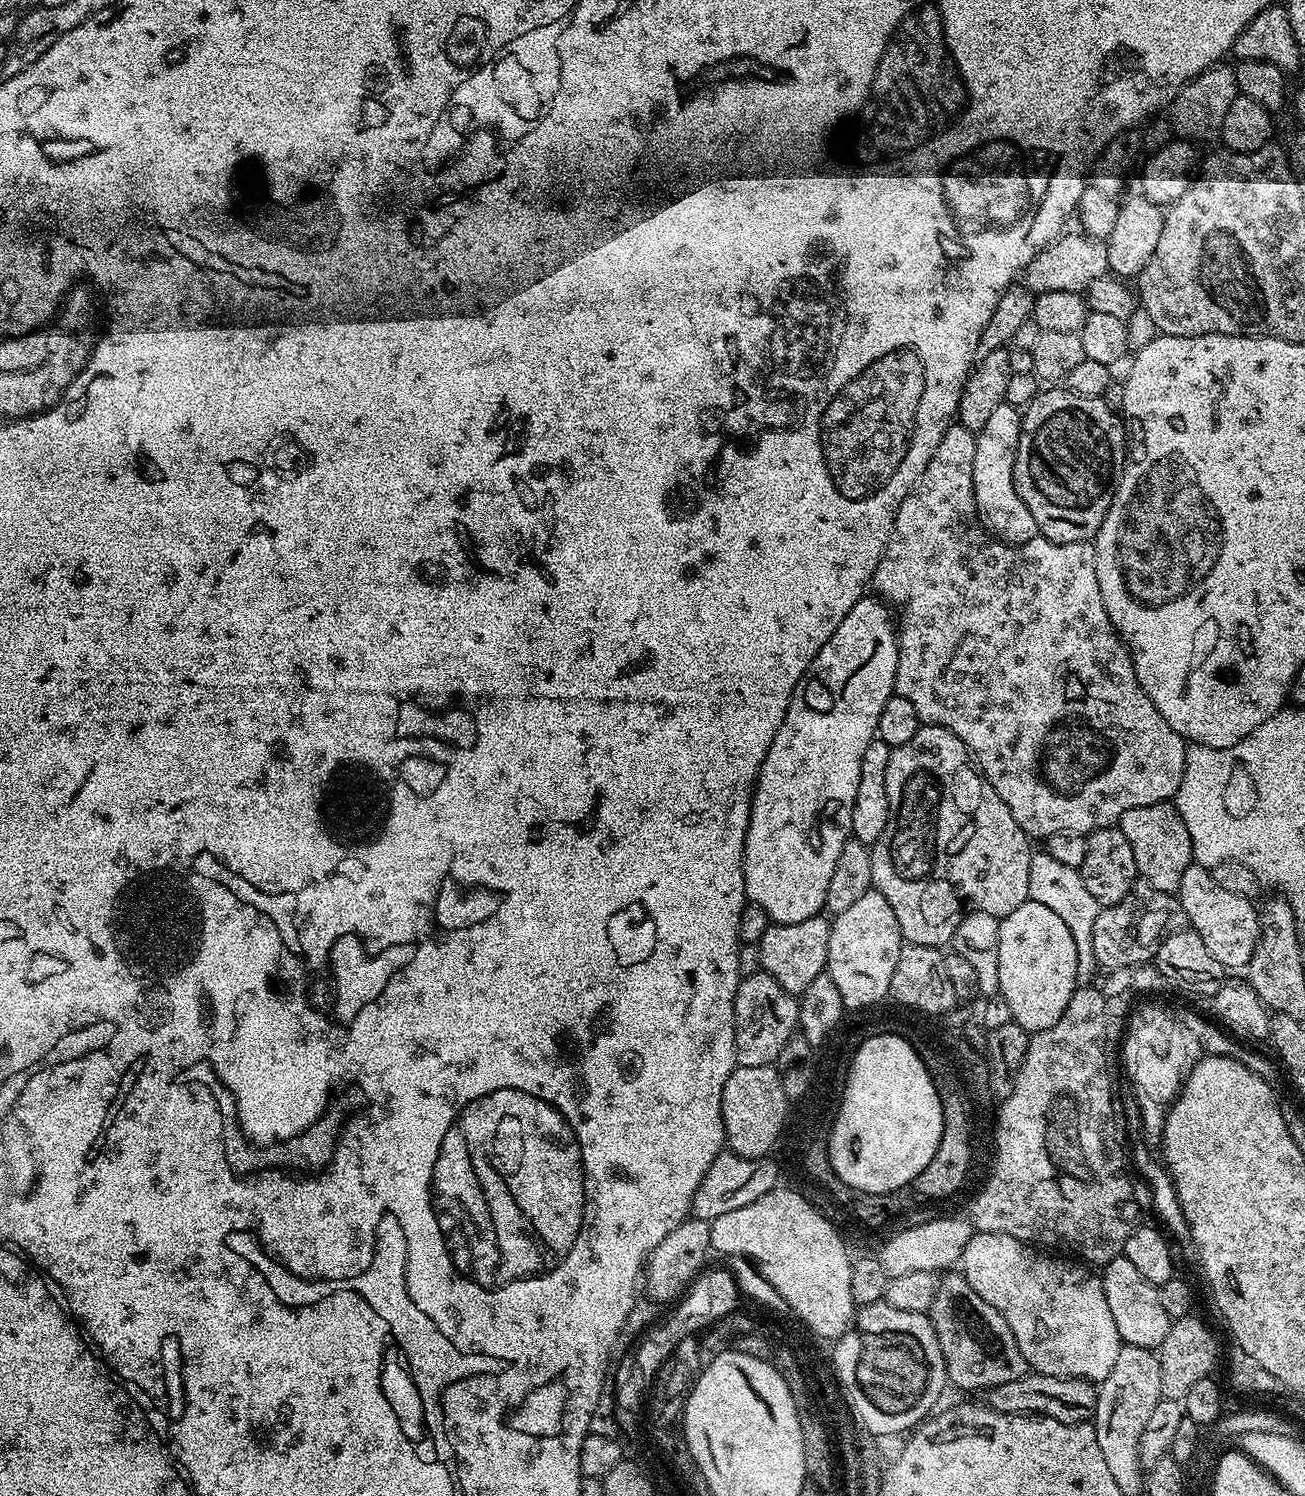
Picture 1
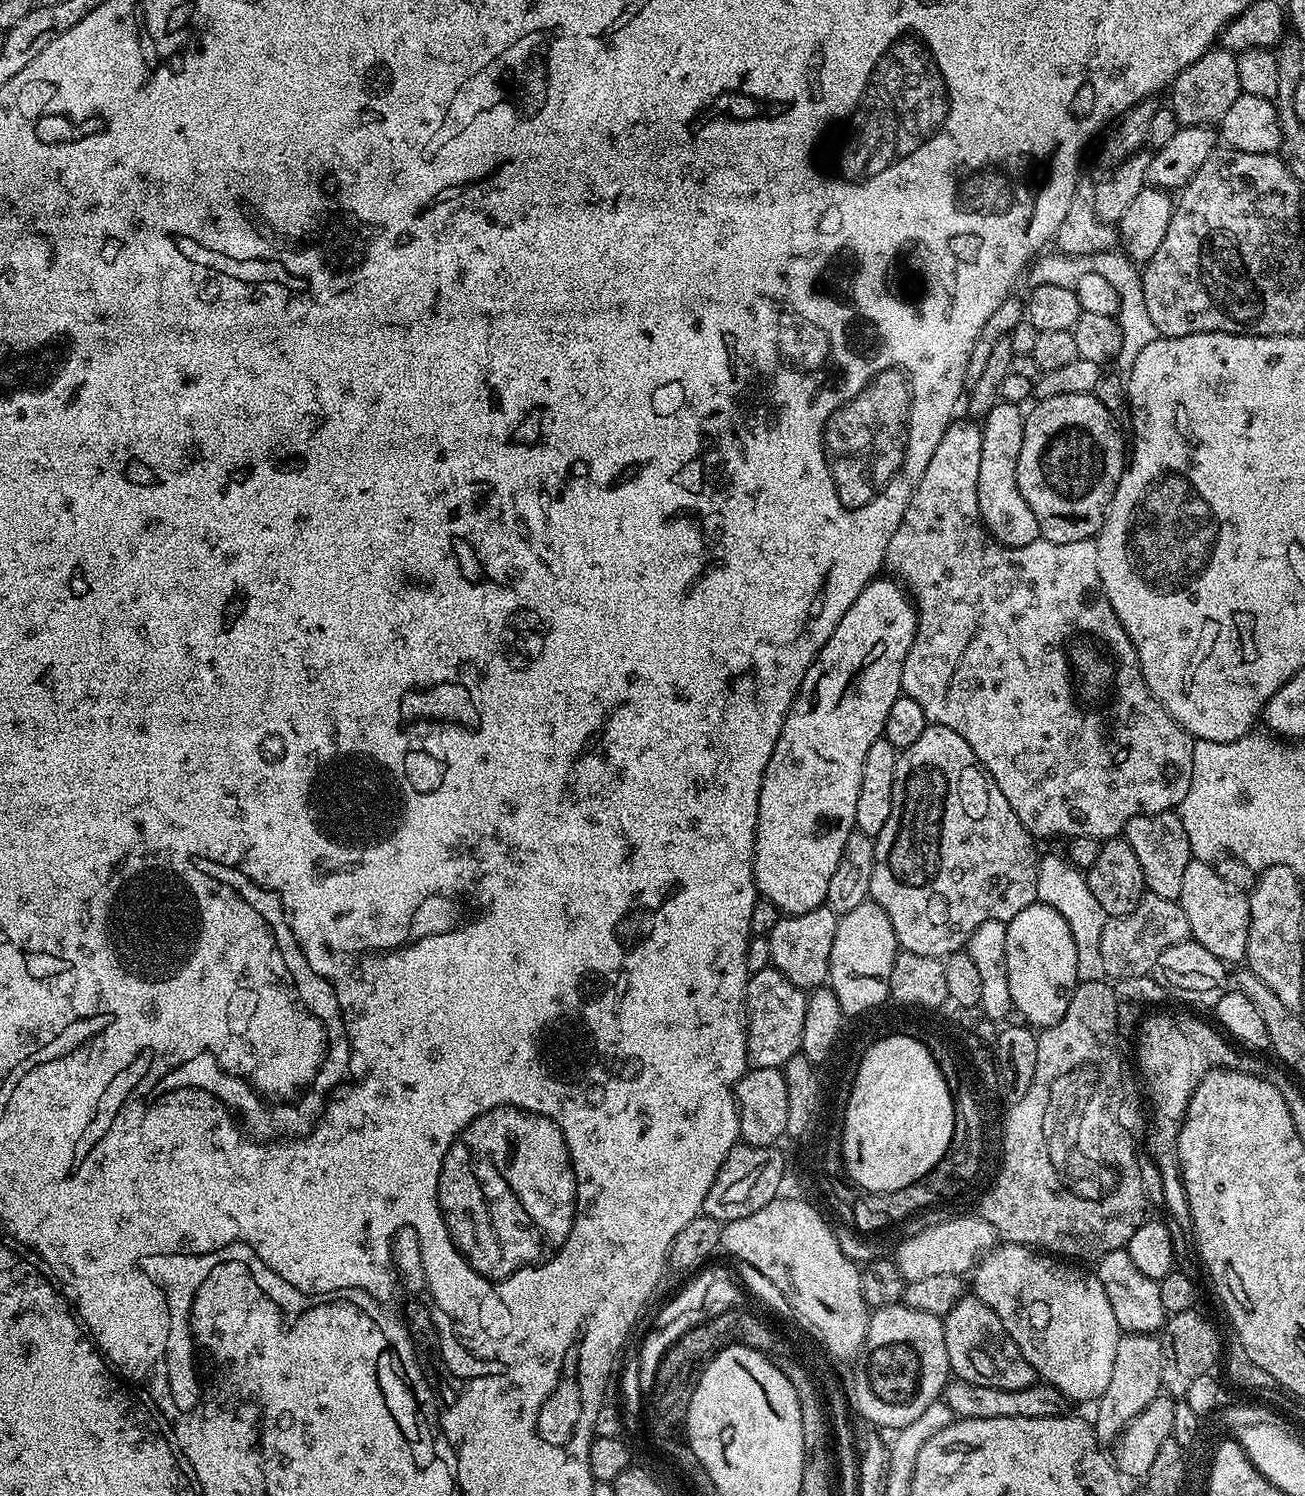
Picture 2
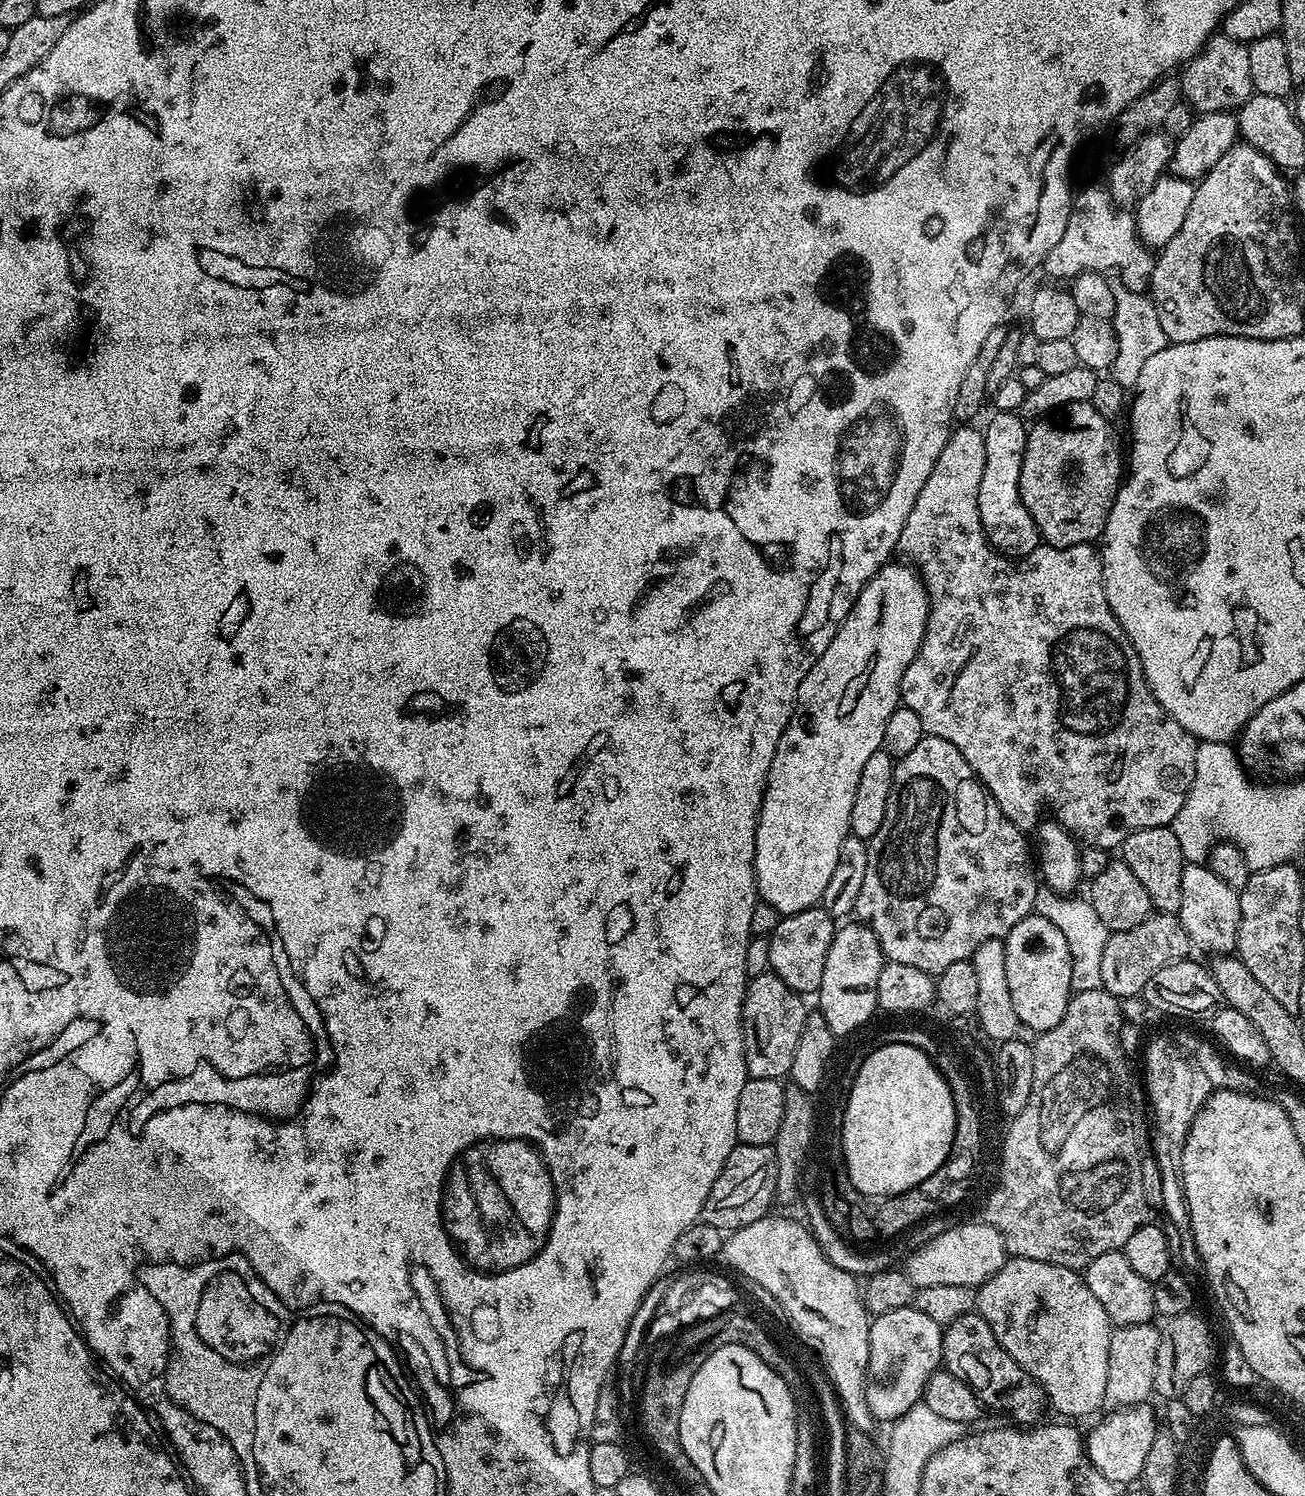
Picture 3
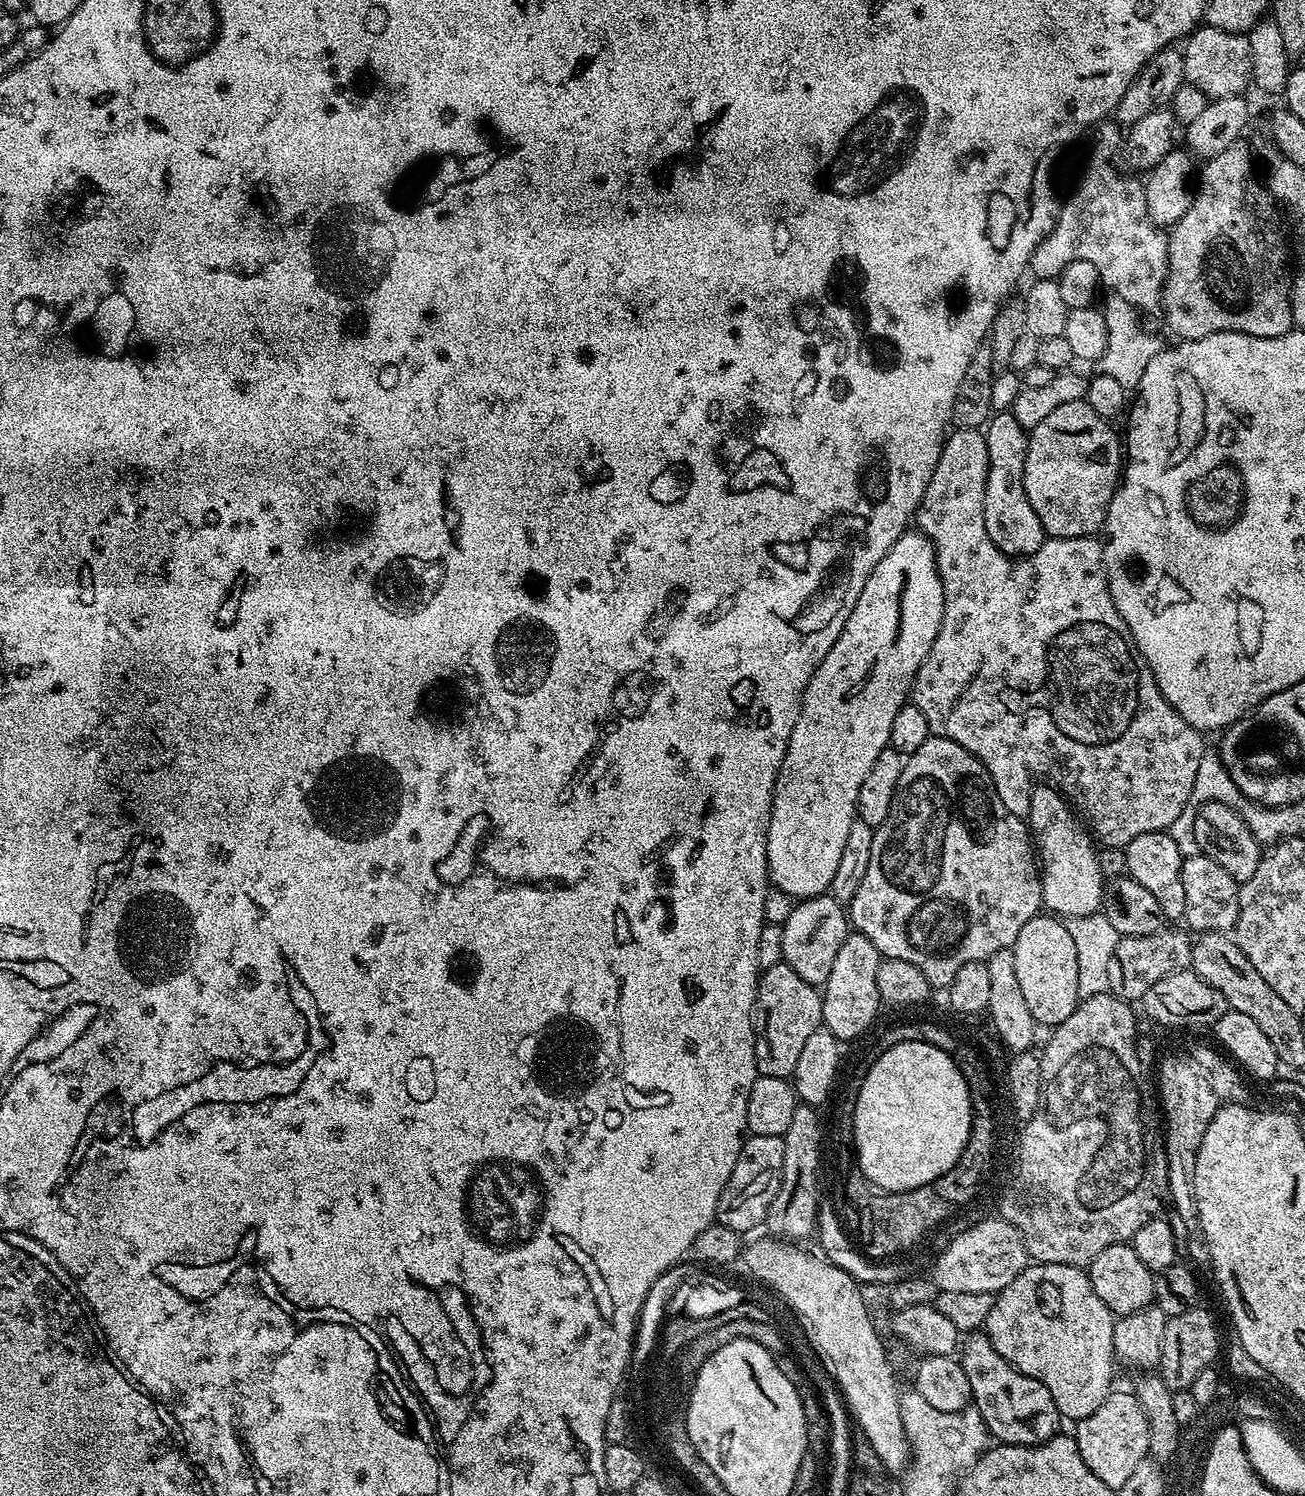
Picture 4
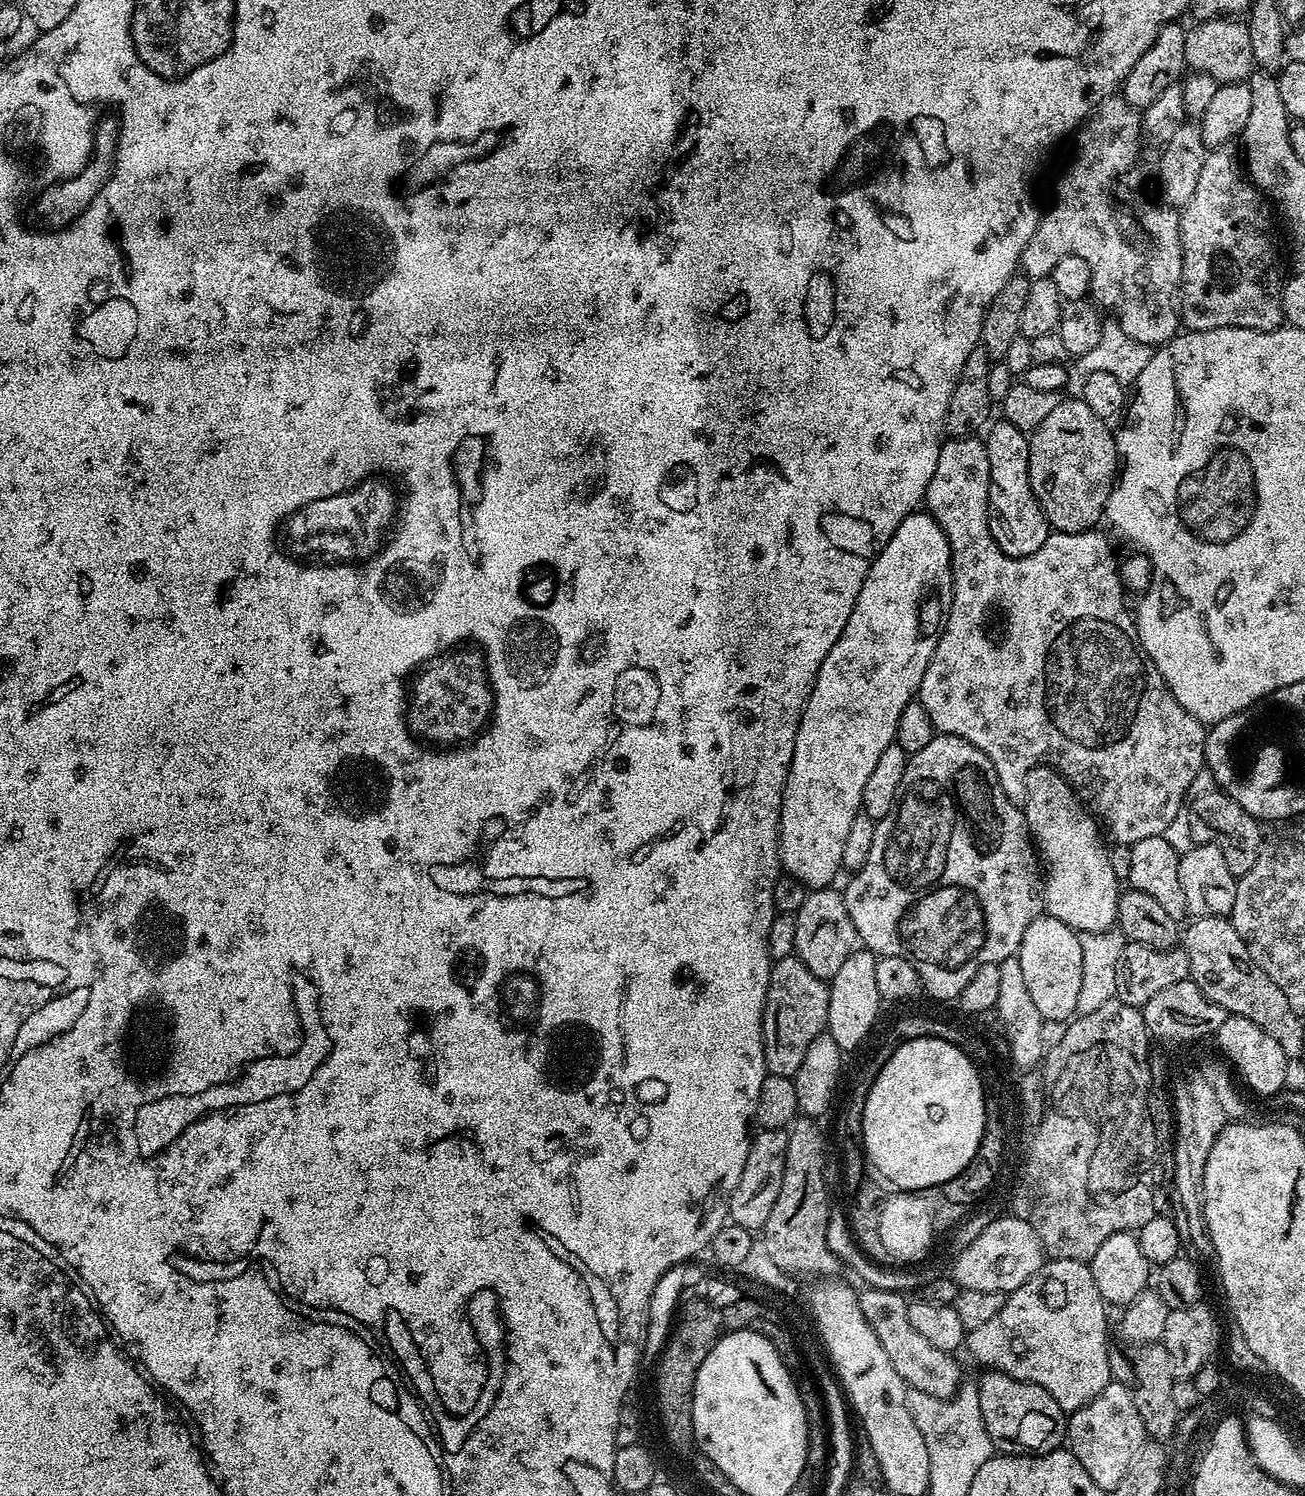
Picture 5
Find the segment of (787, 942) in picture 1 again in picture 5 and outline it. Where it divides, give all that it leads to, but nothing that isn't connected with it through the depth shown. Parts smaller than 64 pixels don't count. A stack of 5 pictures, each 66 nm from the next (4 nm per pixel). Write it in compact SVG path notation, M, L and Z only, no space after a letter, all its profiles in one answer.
M835 887L817 888L809 891L802 902L802 906L794 914L796 920L796 929L792 932L792 944L794 954L806 966L806 970L810 970L810 974L814 974L818 978L822 978L825 982L830 982L834 978L834 974L838 974L838 970L842 970L842 966L846 963L846 958L850 958L852 952L857 951L858 937L854 930L854 922L850 922L850 914L846 910L846 902L843 895L839 891L835 892Z

